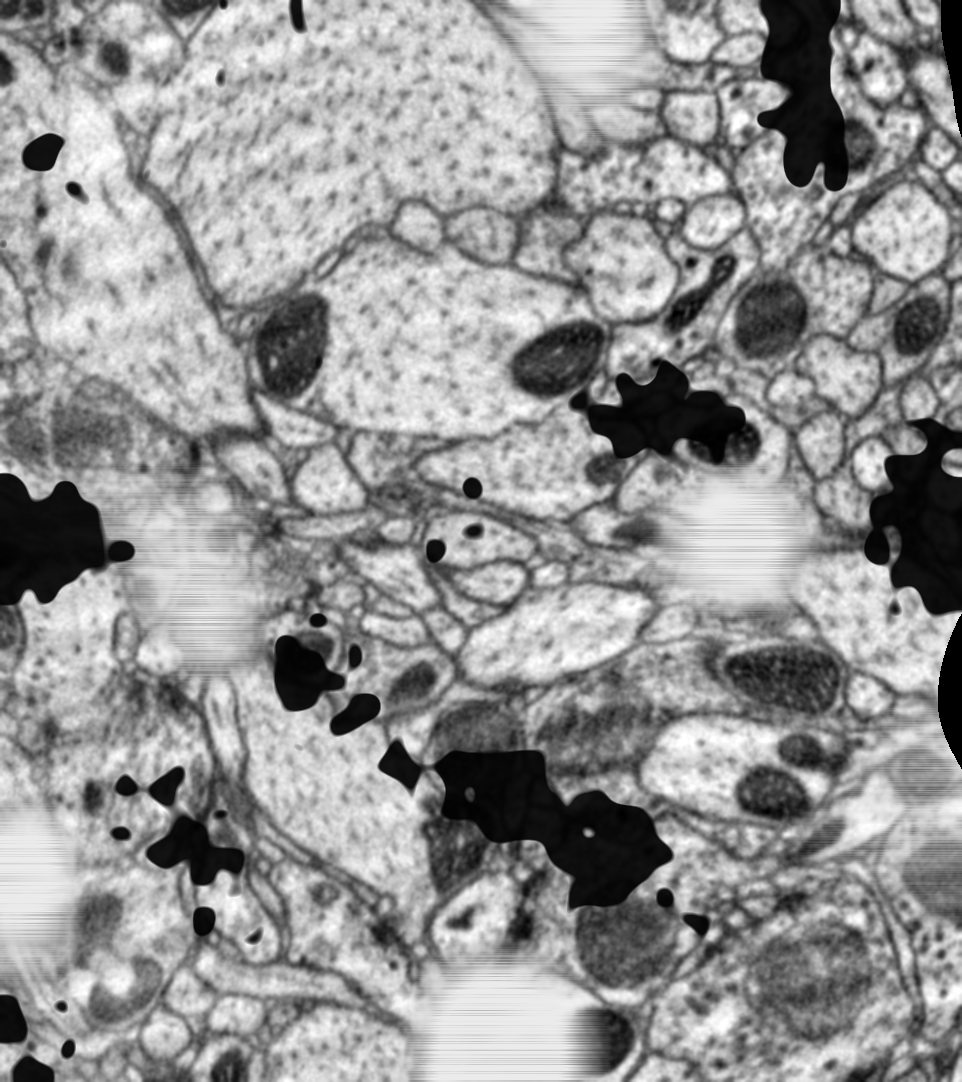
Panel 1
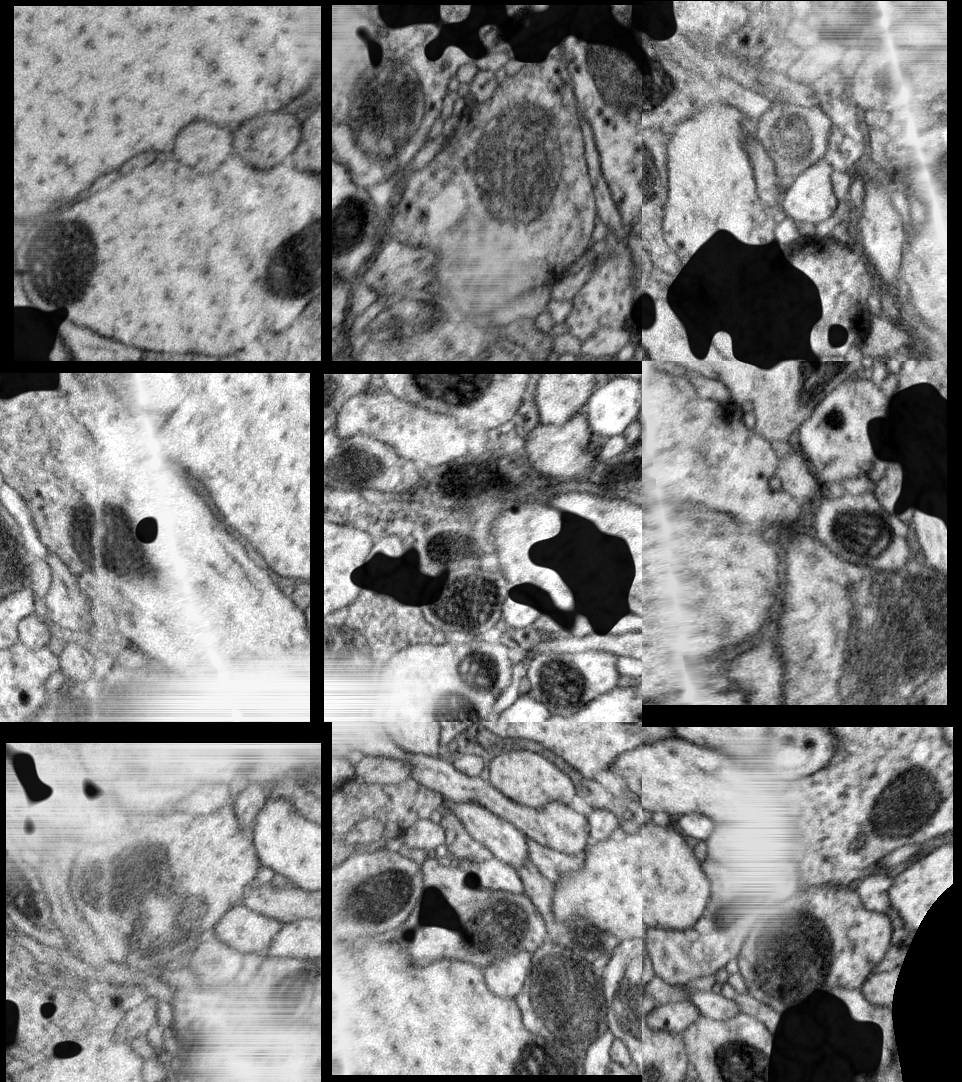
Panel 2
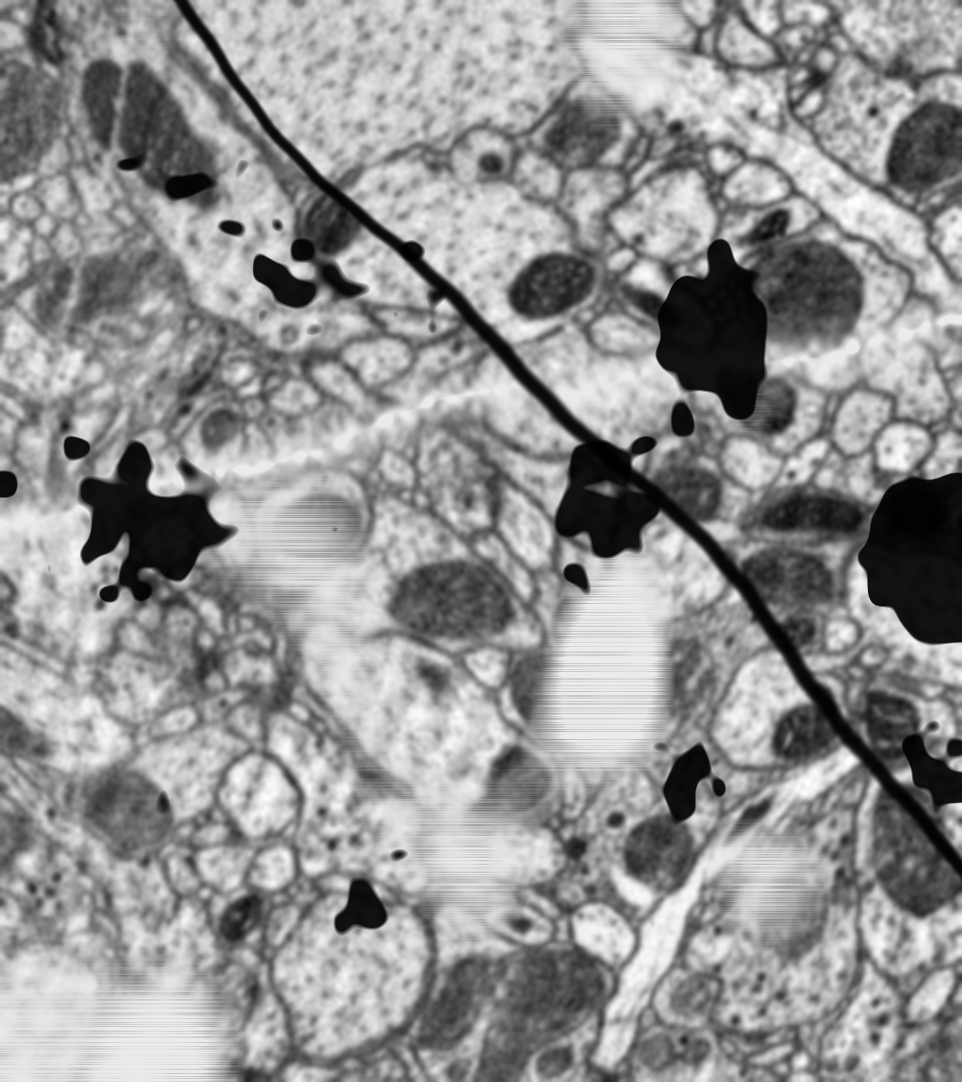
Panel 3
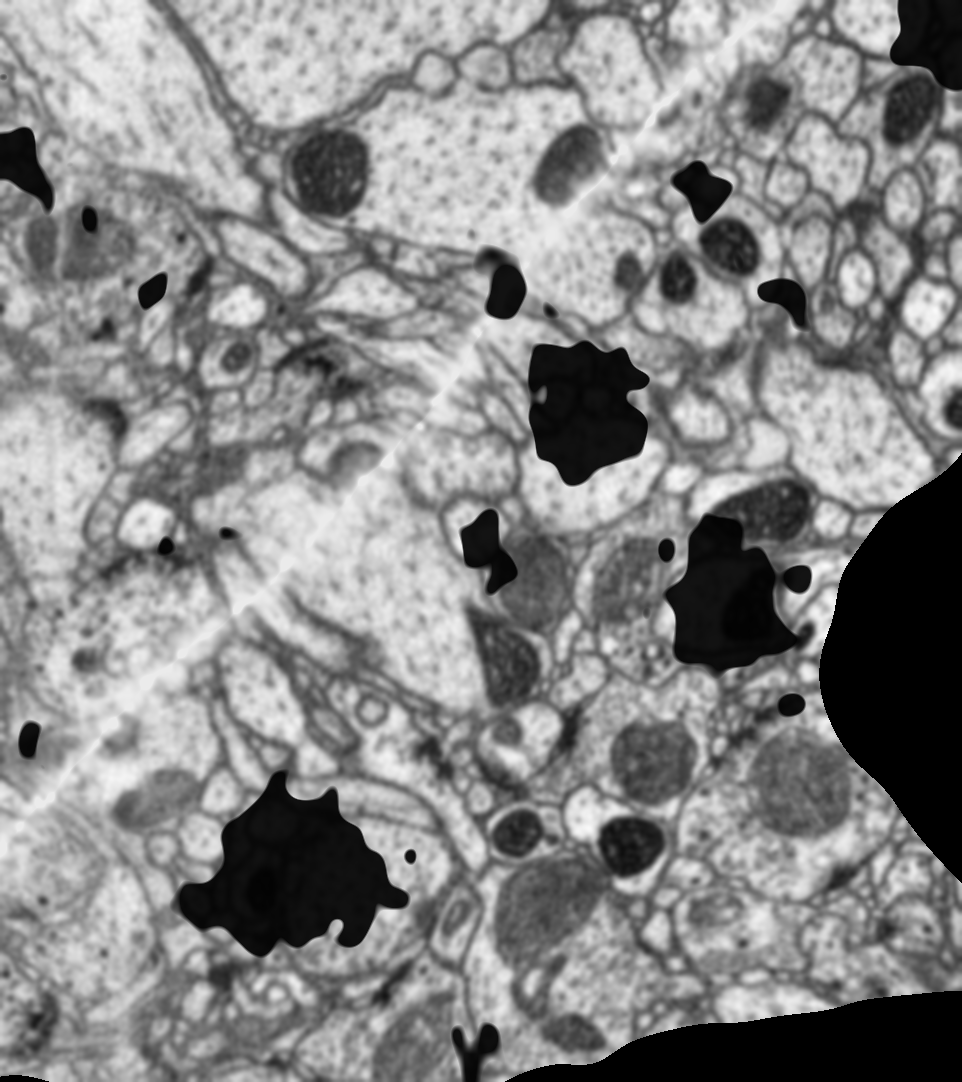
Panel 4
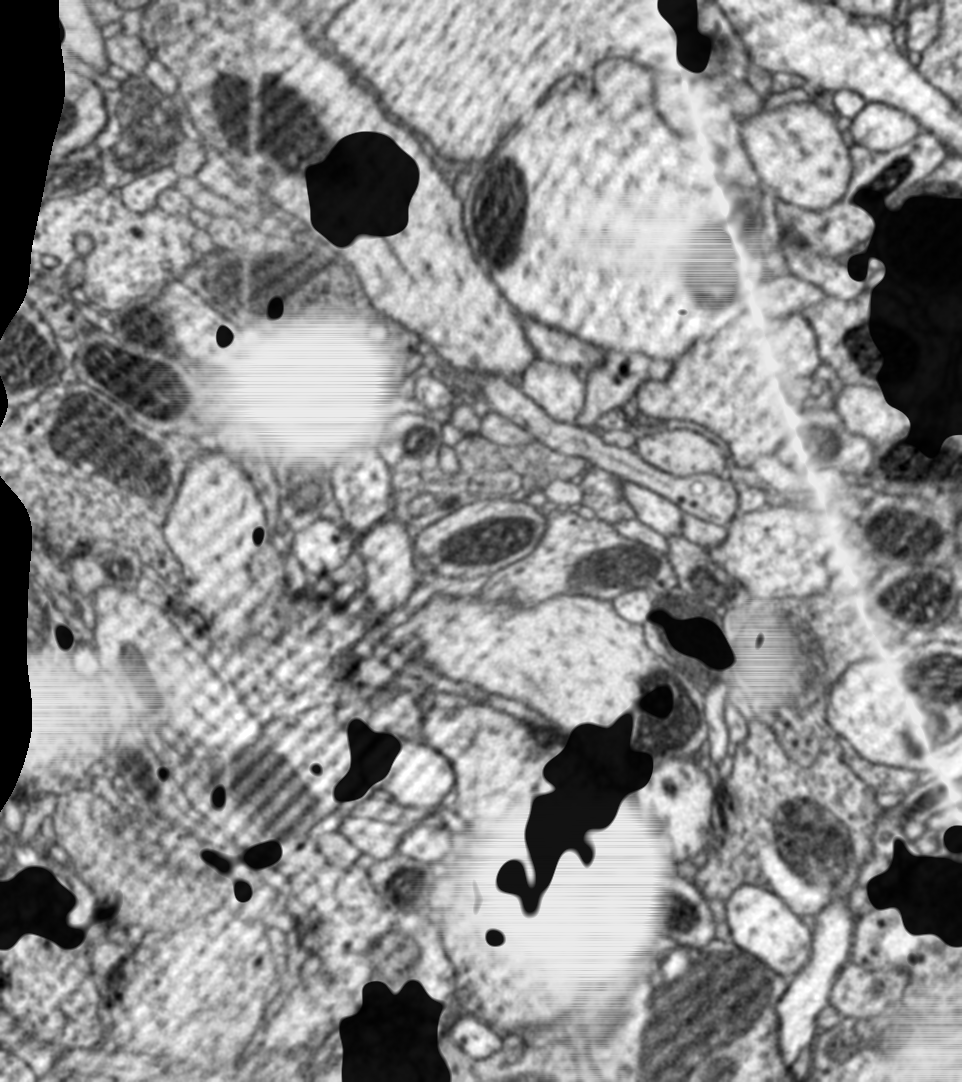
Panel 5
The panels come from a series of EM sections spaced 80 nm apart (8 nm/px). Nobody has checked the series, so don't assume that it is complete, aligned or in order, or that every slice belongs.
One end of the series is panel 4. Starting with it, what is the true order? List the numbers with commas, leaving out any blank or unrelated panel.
4, 1, 2, 5, 3

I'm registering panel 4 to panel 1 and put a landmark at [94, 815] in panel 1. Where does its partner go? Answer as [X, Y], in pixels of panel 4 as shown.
[88, 671]

